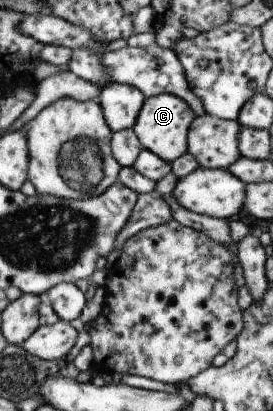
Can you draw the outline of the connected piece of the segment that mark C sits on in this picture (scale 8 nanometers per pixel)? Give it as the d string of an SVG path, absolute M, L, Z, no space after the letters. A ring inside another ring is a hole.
M162 93L144 99L131 129L141 148L154 153L159 159L170 164L178 155L186 152L186 131L194 117L192 109L182 99Z

